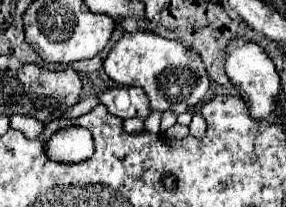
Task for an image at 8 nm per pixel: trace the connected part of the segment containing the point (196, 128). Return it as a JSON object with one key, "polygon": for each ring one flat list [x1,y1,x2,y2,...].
{"polygon":[[195,112,195,114,193,114,193,122,189,124,189,130,191,130,191,134,193,134,193,136,197,136,197,138,203,138,203,136,205,136,207,124,205,124,205,120,203,120,201,112]]}

